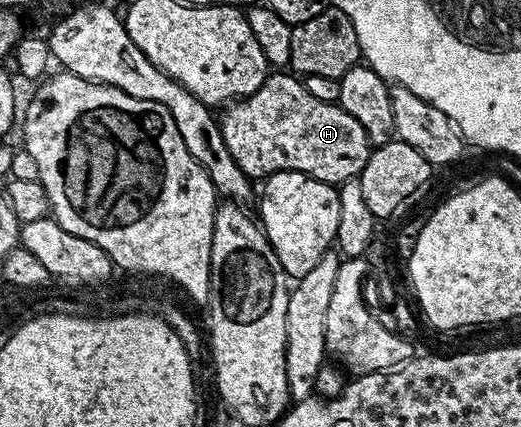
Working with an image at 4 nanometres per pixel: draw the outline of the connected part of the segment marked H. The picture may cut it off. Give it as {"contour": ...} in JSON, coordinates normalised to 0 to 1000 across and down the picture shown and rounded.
{"contour":[[[543,164],[522,166],[488,220],[449,237],[436,258],[420,281],[420,302],[432,323],[432,342],[440,342],[440,361],[447,361],[447,379],[463,389],[476,417],[511,417],[528,403],[582,403],[626,431],[649,436],[664,422],[683,419],[712,368],[712,326],[678,267],[662,267],[649,239],[616,239],[616,230],[593,220],[572,176]]]}

